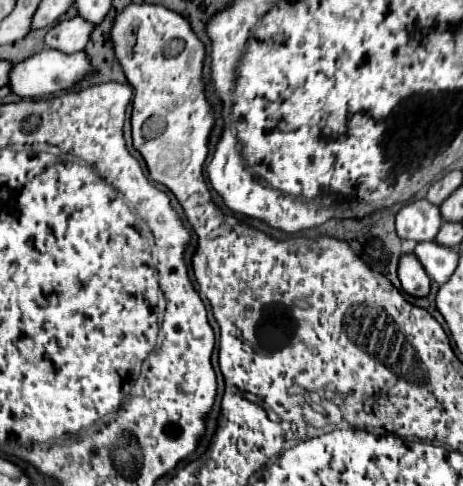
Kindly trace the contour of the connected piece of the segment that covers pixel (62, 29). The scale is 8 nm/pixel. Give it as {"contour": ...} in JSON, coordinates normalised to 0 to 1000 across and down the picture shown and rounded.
{"contour":[[[160,35],[147,43],[130,43],[117,60],[99,68],[99,93],[138,109],[177,105],[199,72],[203,47],[186,43],[181,35]]]}

